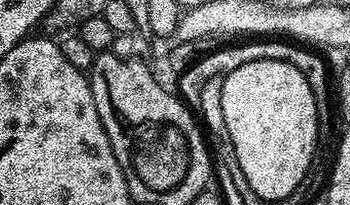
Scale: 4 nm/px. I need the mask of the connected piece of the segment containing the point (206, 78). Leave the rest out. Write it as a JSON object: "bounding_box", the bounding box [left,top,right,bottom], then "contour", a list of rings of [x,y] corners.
{"bounding_box":[178,38,330,96],"contour":[[[252,38],[249,39],[248,42],[249,44],[232,42],[227,45],[229,48],[221,48],[220,46],[207,54],[201,55],[199,58],[193,59],[193,64],[190,65],[185,72],[183,70],[182,79],[178,84],[182,96],[200,96],[202,94],[202,86],[206,86],[206,82],[210,82],[210,78],[238,70],[238,66],[242,66],[246,62],[254,62],[255,60],[262,59],[290,62],[290,66],[294,66],[296,70],[302,72],[310,85],[312,93],[330,92],[330,76],[328,80],[328,68],[323,58],[314,53],[317,51],[304,47],[296,42],[285,42],[280,38]]]}

